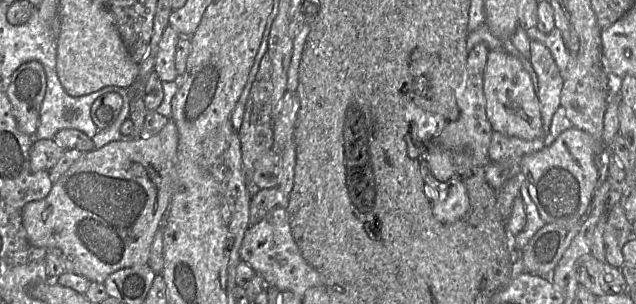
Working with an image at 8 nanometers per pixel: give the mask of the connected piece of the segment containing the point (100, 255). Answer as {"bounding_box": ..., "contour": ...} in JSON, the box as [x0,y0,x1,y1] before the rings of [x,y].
{"bounding_box":[23,120,179,283],"contour":[[[169,120],[164,128],[151,137],[124,138],[113,141],[100,149],[84,153],[82,157],[53,184],[50,193],[41,200],[31,201],[23,208],[23,225],[30,243],[36,247],[52,250],[60,257],[66,271],[81,275],[92,282],[104,283],[113,272],[134,266],[148,264],[154,236],[162,228],[163,215],[170,205],[171,198],[177,189],[176,159],[179,133],[176,124]]]}

